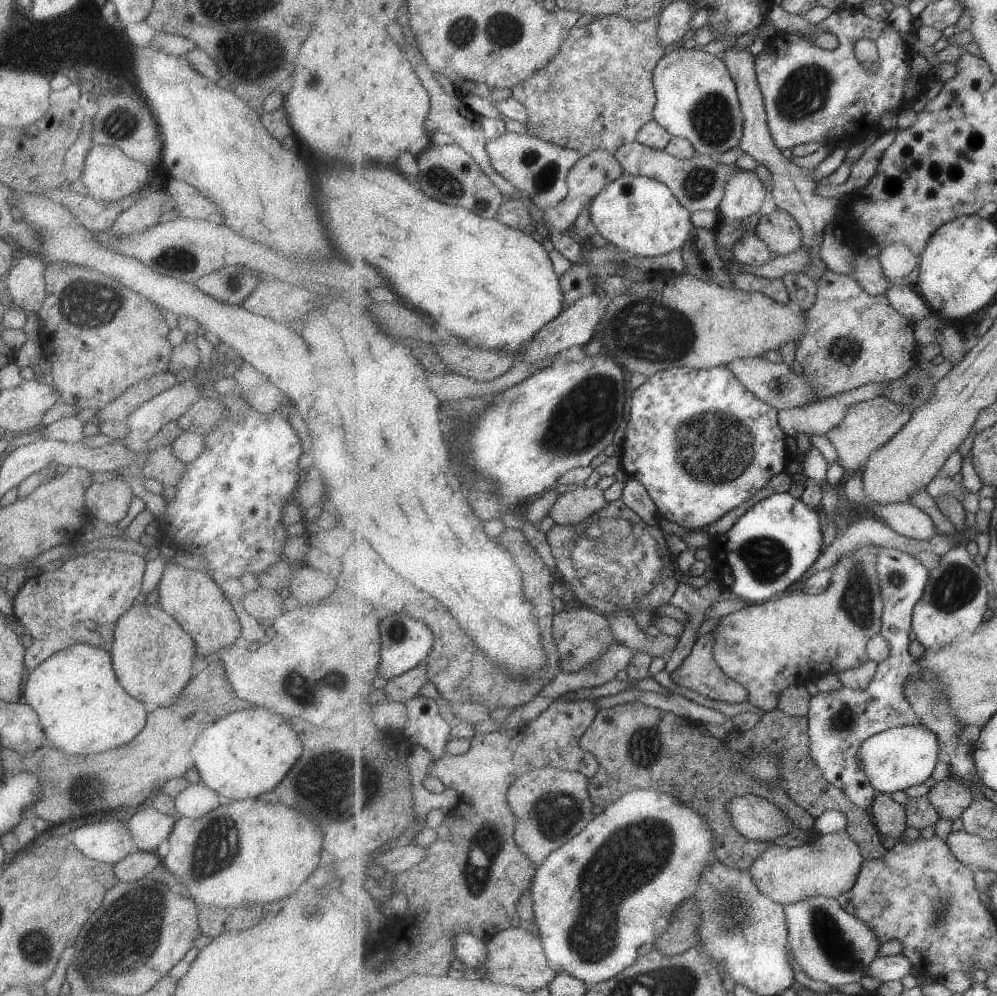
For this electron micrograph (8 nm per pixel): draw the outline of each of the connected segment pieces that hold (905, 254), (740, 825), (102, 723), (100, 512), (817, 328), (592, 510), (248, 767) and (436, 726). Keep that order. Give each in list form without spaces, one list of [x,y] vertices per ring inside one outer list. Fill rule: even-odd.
[[[902,241],[878,249],[880,264],[887,278],[891,280],[902,280],[921,262],[921,256],[915,255]]]
[[[754,793],[733,797],[727,808],[735,828],[755,841],[773,841],[792,829],[791,820],[775,804]]]
[[[84,643],[59,650],[30,671],[25,678],[22,697],[37,714],[47,743],[69,755],[87,756],[125,745],[141,732],[147,717],[144,704],[126,694],[115,680],[109,653]]]
[[[116,478],[99,483],[91,482],[84,498],[85,507],[93,518],[113,525],[126,516],[134,495],[126,483]]]
[[[825,272],[807,320],[796,360],[819,396],[829,398],[869,383],[897,380],[918,362],[915,322],[895,310],[885,293],[868,294],[850,275]]]
[[[579,483],[575,490],[569,490],[558,496],[550,517],[556,525],[575,527],[607,506],[601,488],[587,487]]]
[[[252,704],[219,718],[201,732],[190,751],[199,782],[228,802],[255,799],[269,792],[301,756],[302,745],[295,728],[291,720]]]
[[[421,696],[407,703],[407,712],[409,724],[404,733],[410,741],[429,752],[432,763],[448,755],[455,720],[445,720],[439,714],[437,702]]]

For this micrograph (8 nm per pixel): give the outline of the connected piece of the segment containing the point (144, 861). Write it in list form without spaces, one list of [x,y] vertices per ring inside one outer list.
[[[132,850],[120,862],[113,864],[116,879],[123,883],[143,879],[158,865],[161,865],[161,860],[155,853],[136,850]]]

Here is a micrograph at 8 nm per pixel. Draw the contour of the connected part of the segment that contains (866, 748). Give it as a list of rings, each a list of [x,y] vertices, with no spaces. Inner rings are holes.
[[[923,724],[893,727],[865,740],[861,744],[859,760],[865,766],[865,772],[879,794],[893,794],[899,790],[903,792],[911,786],[923,784],[933,776],[935,766],[946,748],[945,741],[942,732],[927,728]]]

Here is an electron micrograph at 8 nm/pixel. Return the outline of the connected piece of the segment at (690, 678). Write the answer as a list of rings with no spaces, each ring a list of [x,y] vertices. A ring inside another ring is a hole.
[[[711,633],[699,636],[690,656],[671,674],[673,683],[716,701],[748,702],[746,689],[730,678],[714,658],[716,639]]]

